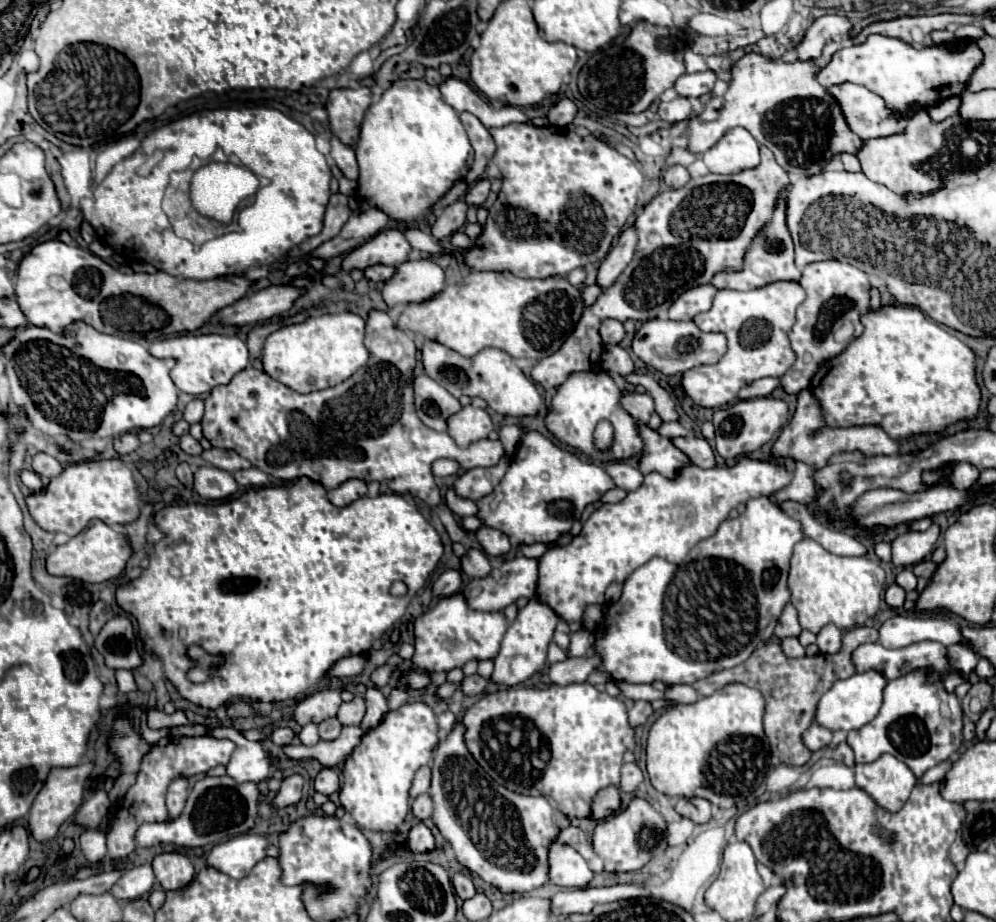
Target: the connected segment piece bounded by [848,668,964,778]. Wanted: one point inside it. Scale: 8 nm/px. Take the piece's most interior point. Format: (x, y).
(917, 723)

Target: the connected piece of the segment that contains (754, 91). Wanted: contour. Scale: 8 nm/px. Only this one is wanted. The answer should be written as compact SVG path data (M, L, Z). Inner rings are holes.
M938 14L938 16L900 16L892 20L882 20L866 26L860 34L844 38L840 42L828 42L822 50L820 58L814 60L794 60L776 64L770 58L764 58L760 54L746 54L742 56L734 68L732 68L732 84L728 92L722 96L724 102L716 102L718 114L714 120L704 120L704 112L700 116L690 118L686 138L688 138L688 150L692 154L702 154L708 148L712 148L730 128L742 126L746 128L758 144L766 144L778 164L792 174L818 174L824 160L830 160L834 154L850 152L856 154L862 148L862 140L850 132L842 110L838 108L836 100L826 92L824 86L818 84L816 72L830 60L830 56L844 46L862 44L868 34L884 34L892 38L906 40L914 48L930 46L932 30L946 28L950 22L968 24L976 22L974 16L968 14Z

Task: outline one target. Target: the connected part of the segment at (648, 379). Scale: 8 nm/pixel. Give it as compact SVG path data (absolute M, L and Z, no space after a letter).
M626 374L624 380L628 384L642 384L646 388L646 392L654 398L654 404L656 404L656 412L658 416L664 420L664 422L670 422L670 420L678 420L678 414L676 414L676 408L674 408L674 402L672 398L668 396L666 390L662 390L658 386L658 382L652 378L652 376L646 376L646 374Z

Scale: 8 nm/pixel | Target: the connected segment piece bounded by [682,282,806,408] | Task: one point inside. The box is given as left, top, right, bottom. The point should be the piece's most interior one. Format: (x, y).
(756, 322)

